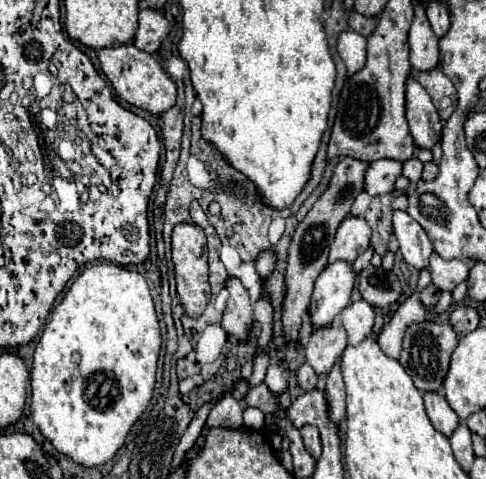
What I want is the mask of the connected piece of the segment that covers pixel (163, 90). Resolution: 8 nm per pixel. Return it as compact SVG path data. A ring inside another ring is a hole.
M121 44L117 48L103 48L99 52L99 64L105 76L109 78L109 82L113 84L113 88L117 90L117 94L129 104L143 108L151 114L163 114L175 106L175 98L177 98L175 82L171 80L169 74L165 74L161 64L151 54L139 50L137 46Z

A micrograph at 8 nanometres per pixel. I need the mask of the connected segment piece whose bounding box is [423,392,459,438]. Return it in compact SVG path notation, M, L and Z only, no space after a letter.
M423 392L423 400L425 400L425 408L435 430L439 430L441 434L449 438L453 430L459 426L459 416L451 410L447 400L439 392Z

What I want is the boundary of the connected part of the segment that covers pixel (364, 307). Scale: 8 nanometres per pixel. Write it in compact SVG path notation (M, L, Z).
M365 300L351 302L341 312L341 324L347 330L347 338L349 338L351 346L357 346L363 338L367 338L371 334L373 320L375 320L375 312L373 312L371 304Z

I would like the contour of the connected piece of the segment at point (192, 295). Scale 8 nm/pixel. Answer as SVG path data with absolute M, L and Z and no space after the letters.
M177 224L173 228L173 264L177 276L177 292L185 314L191 318L199 318L211 300L211 287L208 280L207 238L205 232L197 224Z

